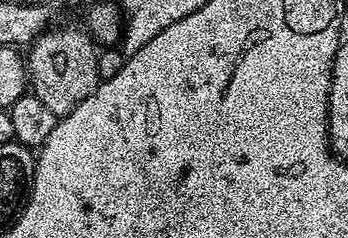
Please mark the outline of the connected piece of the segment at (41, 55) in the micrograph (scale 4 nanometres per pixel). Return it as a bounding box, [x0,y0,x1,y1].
[26,28,101,118]

